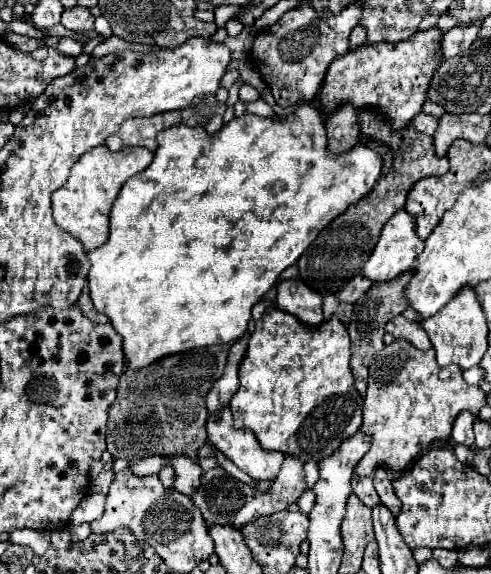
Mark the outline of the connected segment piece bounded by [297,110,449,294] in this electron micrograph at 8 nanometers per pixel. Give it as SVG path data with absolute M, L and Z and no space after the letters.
M363 110L357 116L359 122L359 130L363 138L371 138L377 142L383 142L385 146L389 146L393 150L393 168L377 180L375 190L357 206L351 206L343 216L335 218L313 242L313 246L309 246L301 260L297 262L299 268L299 278L303 282L307 282L309 288L313 288L315 292L321 294L335 294L339 288L343 288L343 284L347 284L347 280L351 280L351 276L361 274L363 264L369 260L377 240L379 240L379 232L383 228L383 224L405 206L407 194L409 190L415 186L415 182L419 182L421 178L427 176L443 176L449 170L449 162L447 158L437 158L433 152L433 144L431 138L426 134L404 128L400 131L393 131L393 128L377 114Z

